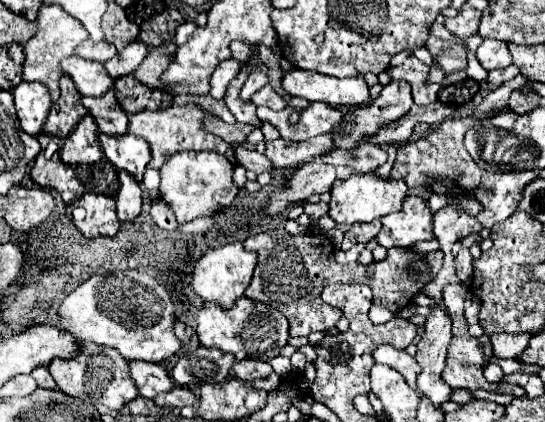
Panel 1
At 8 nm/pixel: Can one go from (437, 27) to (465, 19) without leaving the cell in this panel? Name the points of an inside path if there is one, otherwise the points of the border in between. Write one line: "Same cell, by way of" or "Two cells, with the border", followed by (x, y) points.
Two cells, with the border (446, 17), (446, 22), (444, 22), (444, 26), (453, 35), (456, 35), (461, 39), (464, 39), (465, 41)

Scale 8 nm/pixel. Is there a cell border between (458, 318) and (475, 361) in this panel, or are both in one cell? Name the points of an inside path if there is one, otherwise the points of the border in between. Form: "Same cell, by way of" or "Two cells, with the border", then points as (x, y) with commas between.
Same cell, by way of (463, 340)

